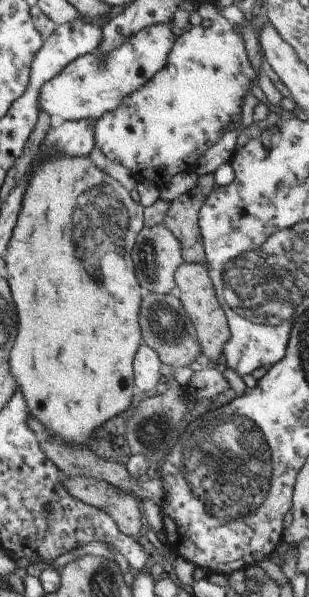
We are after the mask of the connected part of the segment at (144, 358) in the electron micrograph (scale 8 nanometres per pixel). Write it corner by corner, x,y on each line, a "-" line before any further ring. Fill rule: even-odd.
148,344
140,346
135,357
135,384
139,391
152,391
158,383
164,381
160,367
162,367
162,360
159,358
159,353
154,351
154,348

